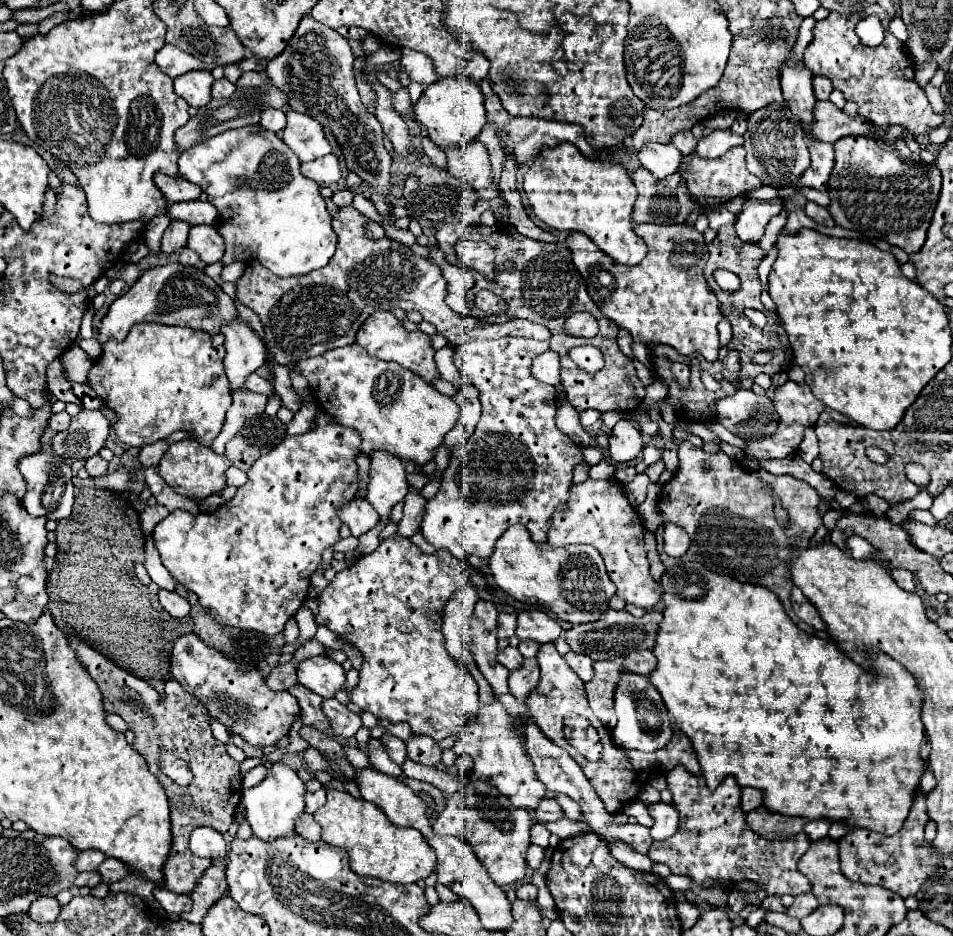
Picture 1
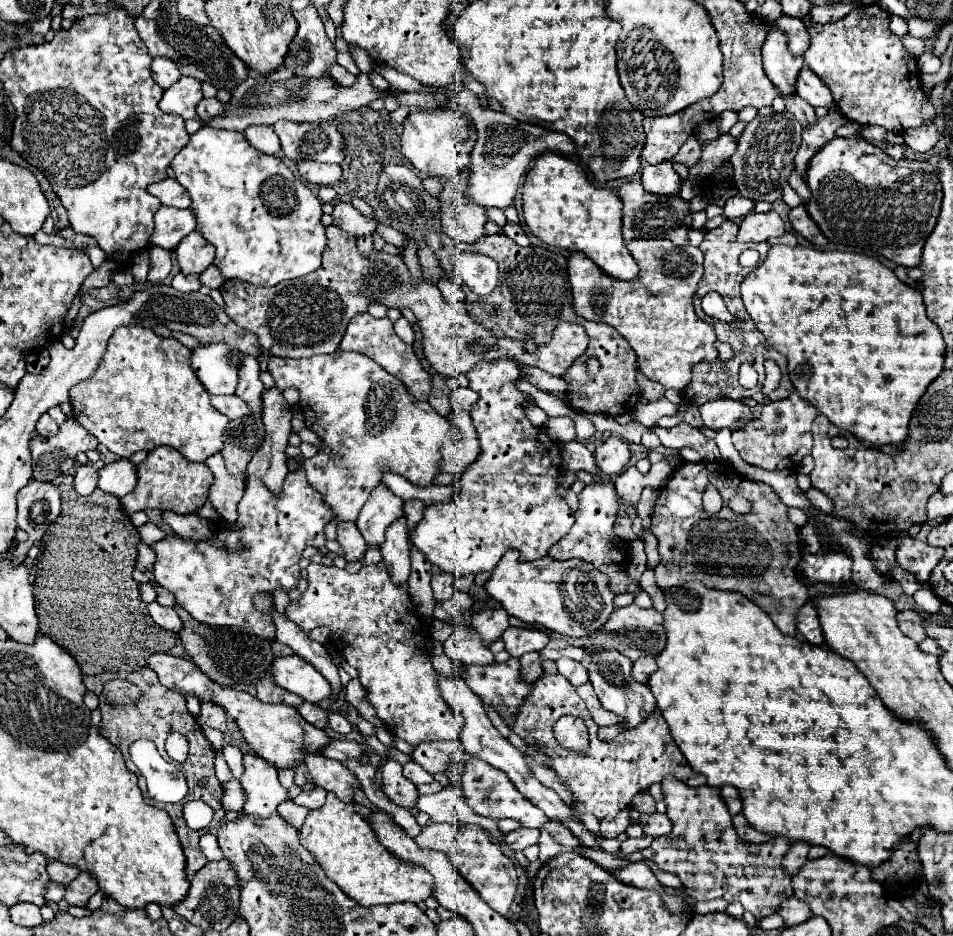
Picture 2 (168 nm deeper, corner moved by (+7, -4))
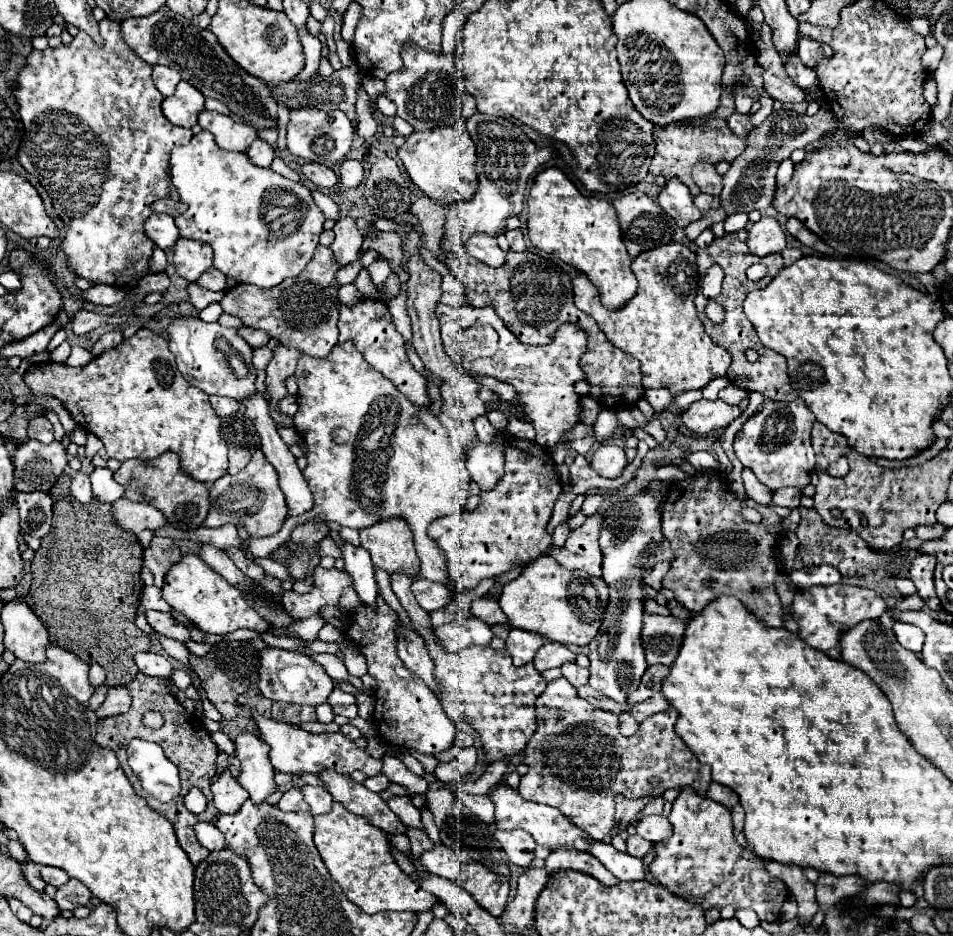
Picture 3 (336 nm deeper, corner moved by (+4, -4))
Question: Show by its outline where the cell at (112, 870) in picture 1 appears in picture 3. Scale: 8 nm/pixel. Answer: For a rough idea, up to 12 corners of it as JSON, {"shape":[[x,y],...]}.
{"shape":[[70,878],[54,894],[60,910],[86,906],[90,890]]}

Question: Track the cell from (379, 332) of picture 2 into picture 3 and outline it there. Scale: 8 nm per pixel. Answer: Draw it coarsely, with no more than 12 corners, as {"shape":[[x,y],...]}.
{"shape":[[362,298],[340,306],[338,342],[412,404],[430,406],[388,306]]}

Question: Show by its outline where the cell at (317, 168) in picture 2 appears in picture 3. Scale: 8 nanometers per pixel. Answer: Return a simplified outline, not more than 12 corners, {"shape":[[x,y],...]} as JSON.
{"shape":[[306,162],[302,174],[316,188],[332,188],[338,182],[334,170]]}

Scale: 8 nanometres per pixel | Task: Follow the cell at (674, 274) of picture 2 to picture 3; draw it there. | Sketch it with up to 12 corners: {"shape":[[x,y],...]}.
{"shape":[[680,242],[634,258],[636,296],[614,312],[578,274],[574,304],[676,396],[726,376],[704,332],[700,280]]}

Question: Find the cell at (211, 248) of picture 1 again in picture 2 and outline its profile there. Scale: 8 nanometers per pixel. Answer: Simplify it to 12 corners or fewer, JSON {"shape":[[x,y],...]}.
{"shape":[[199,232],[175,248],[183,274],[201,274],[215,248]]}

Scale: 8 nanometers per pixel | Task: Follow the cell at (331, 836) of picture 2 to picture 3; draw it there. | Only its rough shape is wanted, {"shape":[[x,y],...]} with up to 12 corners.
{"shape":[[338,802],[314,844],[366,914],[438,902],[398,868],[388,834]]}

